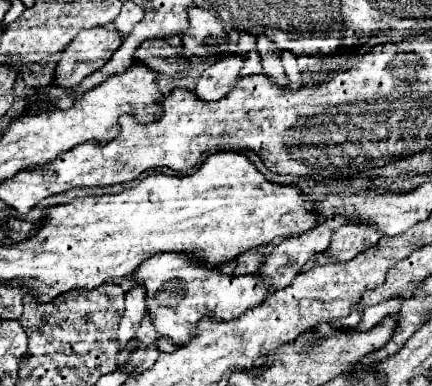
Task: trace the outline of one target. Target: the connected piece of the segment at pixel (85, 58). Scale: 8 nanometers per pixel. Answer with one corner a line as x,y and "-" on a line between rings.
112,24
78,32
76,40
60,54
54,70
54,84
60,88
78,86
88,74
102,68
120,48
122,40

